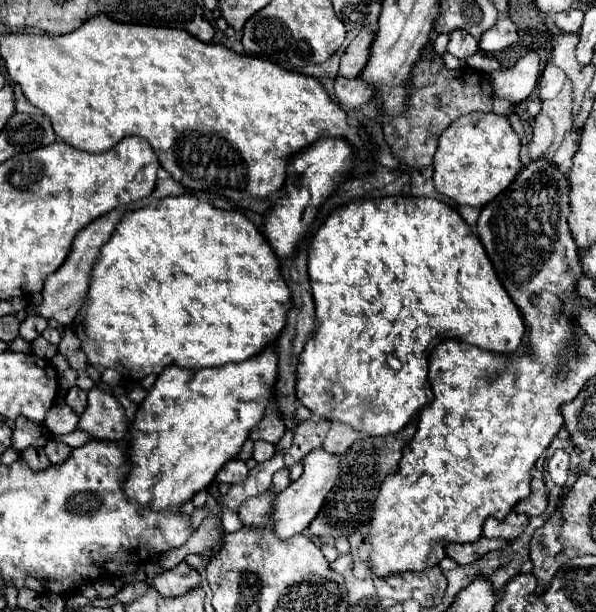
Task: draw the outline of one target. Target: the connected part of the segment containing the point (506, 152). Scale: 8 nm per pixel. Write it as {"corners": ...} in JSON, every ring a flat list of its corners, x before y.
{"corners":[[469,113,455,119,439,137,439,147,433,157,435,189,457,205,485,207,501,191,505,191,521,171,519,137,505,115]]}

